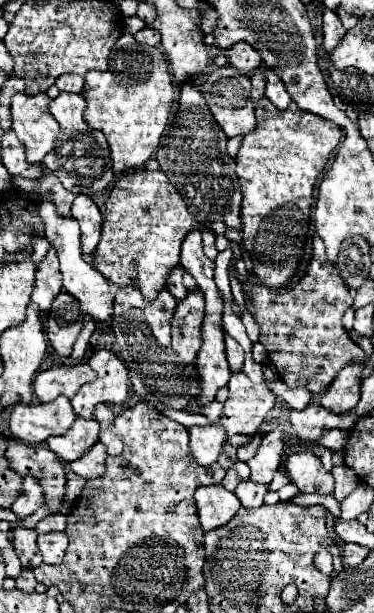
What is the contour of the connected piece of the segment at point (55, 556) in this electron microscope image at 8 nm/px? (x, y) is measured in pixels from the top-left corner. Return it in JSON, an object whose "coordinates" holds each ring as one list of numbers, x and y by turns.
{"coordinates":[[47,532,37,536,37,544,45,564,59,564,69,546,69,538,65,532]]}

